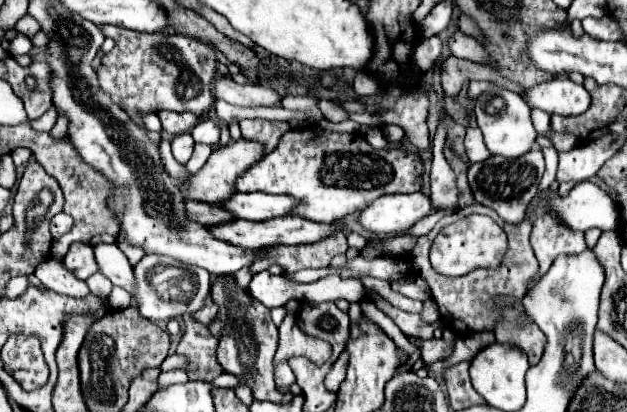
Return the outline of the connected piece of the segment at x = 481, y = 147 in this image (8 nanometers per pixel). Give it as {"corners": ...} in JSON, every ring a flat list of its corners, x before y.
{"corners":[[470,127,466,131,466,139,464,139,464,145,466,145,466,155,470,159,470,163,478,163,478,161,486,161,490,157,490,151,486,149,484,141,482,141,482,133,478,127]]}

